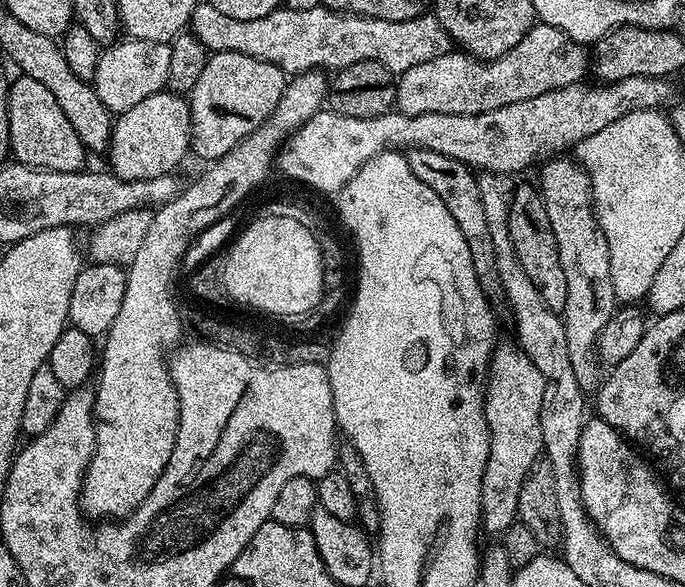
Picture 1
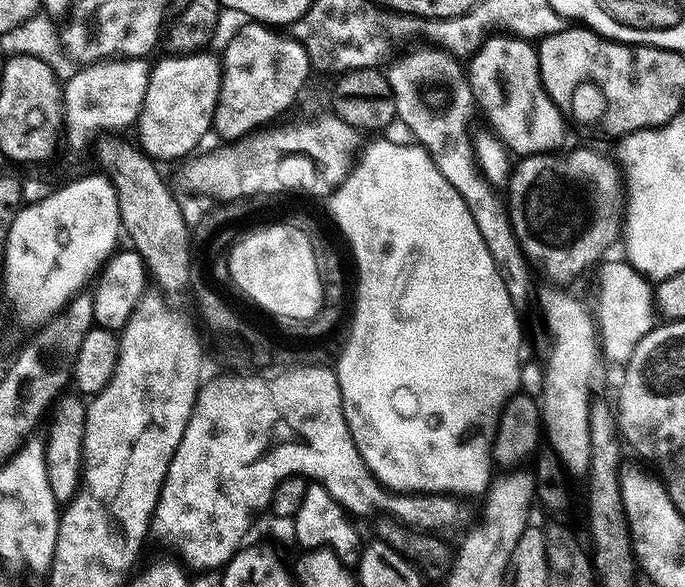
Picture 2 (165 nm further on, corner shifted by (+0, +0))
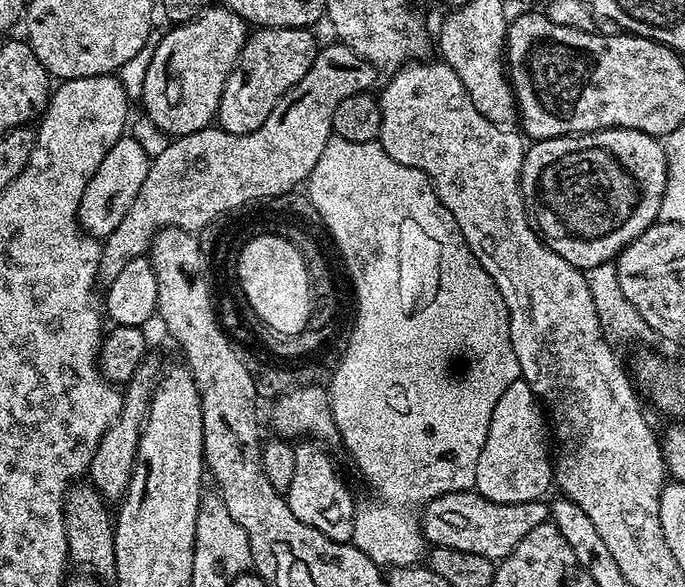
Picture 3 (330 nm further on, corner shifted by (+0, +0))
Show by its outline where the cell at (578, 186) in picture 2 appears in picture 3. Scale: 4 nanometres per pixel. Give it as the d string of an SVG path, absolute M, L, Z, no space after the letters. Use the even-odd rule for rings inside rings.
M603 128L600 132L581 132L535 141L524 154L524 165L520 175L520 193L524 195L524 209L528 211L528 215L536 231L540 233L540 239L544 241L545 246L554 250L554 254L558 254L558 258L566 258L566 262L570 262L570 266L585 270L608 261L615 261L616 257L620 255L620 251L631 240L638 238L650 225L657 223L662 198L666 190L667 177L668 159L664 157L663 143L657 137L647 136L645 132L629 128Z

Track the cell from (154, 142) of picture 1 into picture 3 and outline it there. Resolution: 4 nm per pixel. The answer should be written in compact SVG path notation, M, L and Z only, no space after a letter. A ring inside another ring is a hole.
M209 6L193 20L169 29L152 49L142 103L149 122L168 138L175 138L194 134L217 119L222 90L236 69L236 60L250 28L237 12L223 6Z

